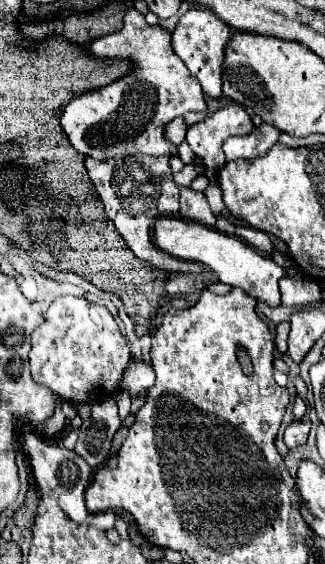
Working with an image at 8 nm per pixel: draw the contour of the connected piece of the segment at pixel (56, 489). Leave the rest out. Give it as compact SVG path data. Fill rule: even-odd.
M26 432L22 436L22 450L28 454L28 460L30 460L32 470L34 470L34 478L36 478L36 482L40 486L40 492L54 498L60 504L60 508L68 514L68 518L72 518L78 524L92 524L92 526L96 526L100 530L114 528L114 522L116 522L114 512L90 514L86 510L84 492L86 492L86 488L88 488L88 484L92 480L94 468L88 466L88 462L80 454L76 454L74 450L68 450L64 446L58 446L58 444L48 444L40 436L36 436L34 432Z

